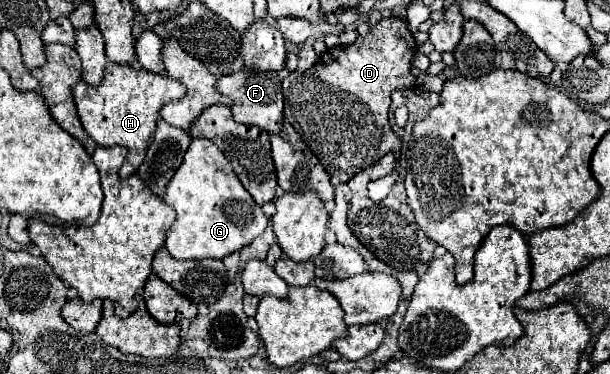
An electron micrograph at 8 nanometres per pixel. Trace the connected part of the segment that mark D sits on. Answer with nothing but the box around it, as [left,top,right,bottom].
[281,17,417,183]

